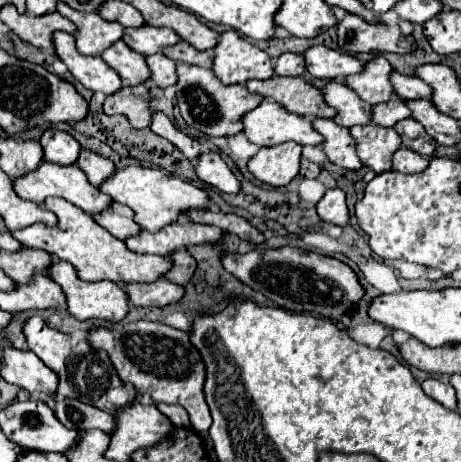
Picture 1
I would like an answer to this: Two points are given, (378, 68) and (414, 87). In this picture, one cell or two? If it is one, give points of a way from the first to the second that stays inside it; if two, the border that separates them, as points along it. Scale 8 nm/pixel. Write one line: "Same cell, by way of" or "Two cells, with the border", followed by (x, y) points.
Two cells, with the border (393, 70), (393, 72), (388, 76), (388, 78), (392, 83), (394, 95)

